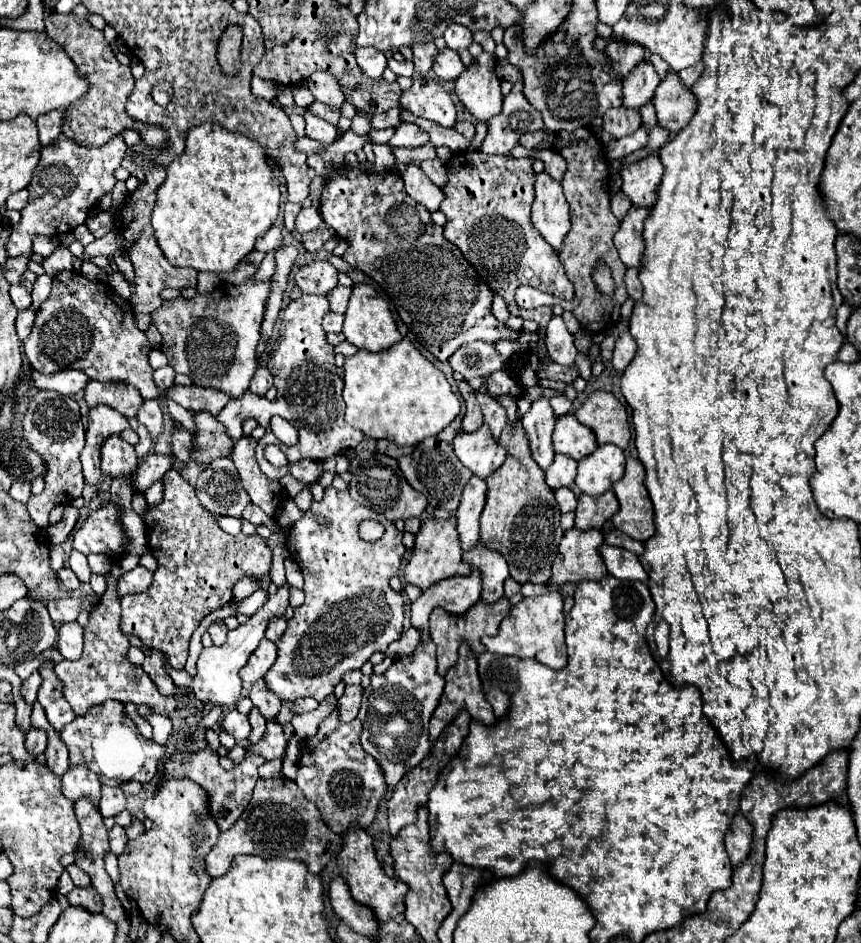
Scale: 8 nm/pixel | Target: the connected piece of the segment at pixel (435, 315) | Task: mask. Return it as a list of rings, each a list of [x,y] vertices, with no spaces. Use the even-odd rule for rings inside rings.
[[[342,167],[332,181],[324,185],[320,215],[322,219],[348,243],[342,259],[370,275],[390,297],[400,319],[408,325],[408,329],[416,335],[418,343],[428,349],[436,359],[448,361],[448,357],[464,343],[472,341],[518,341],[520,331],[506,327],[506,323],[498,321],[492,313],[492,289],[480,277],[480,273],[464,259],[458,247],[454,247],[446,237],[444,229],[434,225],[430,219],[430,211],[420,207],[420,203],[412,201],[404,189],[404,181],[394,171],[384,173],[362,173],[360,169]]]

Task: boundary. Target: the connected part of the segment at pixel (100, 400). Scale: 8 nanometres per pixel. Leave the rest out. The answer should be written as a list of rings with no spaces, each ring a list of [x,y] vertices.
[[[90,381],[88,387],[84,389],[84,399],[88,407],[96,405],[108,405],[116,411],[120,411],[126,419],[136,417],[142,395],[124,383],[100,383],[100,381]]]

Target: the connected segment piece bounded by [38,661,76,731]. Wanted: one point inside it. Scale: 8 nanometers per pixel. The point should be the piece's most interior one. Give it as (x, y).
(51, 693)

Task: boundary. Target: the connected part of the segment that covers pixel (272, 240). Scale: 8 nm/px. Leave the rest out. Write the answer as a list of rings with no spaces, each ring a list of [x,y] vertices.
[[[270,227],[270,231],[256,241],[256,251],[268,253],[268,251],[280,249],[280,245],[282,245],[282,233],[280,233],[280,229],[278,227]]]

